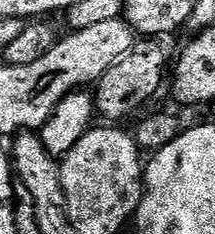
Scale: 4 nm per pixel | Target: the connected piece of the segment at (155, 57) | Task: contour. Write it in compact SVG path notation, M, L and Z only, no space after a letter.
M144 38L137 43L130 54L126 54L126 58L122 58L114 66L110 66L110 70L106 70L106 74L102 74L102 78L97 80L94 85L94 99L96 101L97 111L104 120L108 122L124 122L127 116L132 116L160 87L164 84L164 75L169 75L170 65L174 60L174 52L172 56L171 39L168 38Z

